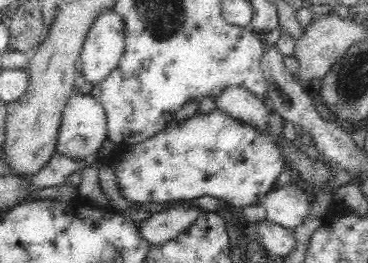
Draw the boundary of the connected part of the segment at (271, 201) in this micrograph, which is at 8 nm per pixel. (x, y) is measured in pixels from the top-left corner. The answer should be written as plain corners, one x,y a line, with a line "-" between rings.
294,183
270,190
270,193
263,199
262,205
266,208
266,220
292,229
306,221
311,211
308,197

